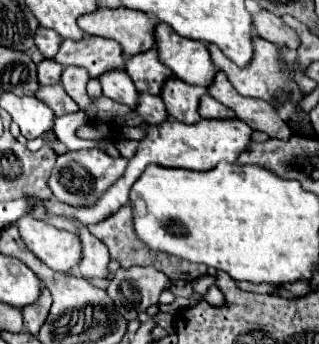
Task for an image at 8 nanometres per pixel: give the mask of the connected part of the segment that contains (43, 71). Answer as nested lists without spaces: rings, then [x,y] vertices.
[[[42,60],[38,64],[38,82],[40,82],[40,86],[58,84],[60,76],[62,76],[62,70],[64,70],[64,66],[60,66],[56,60]]]

